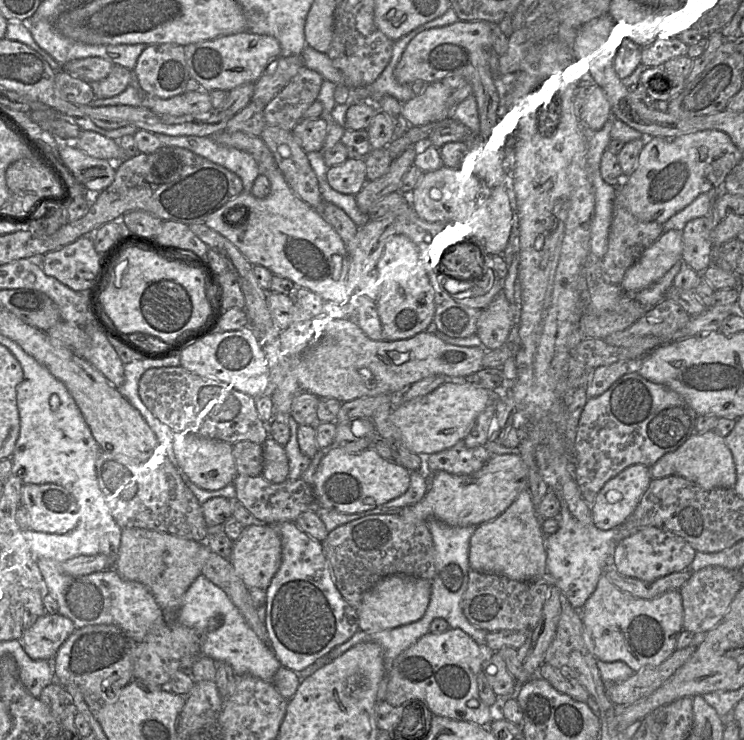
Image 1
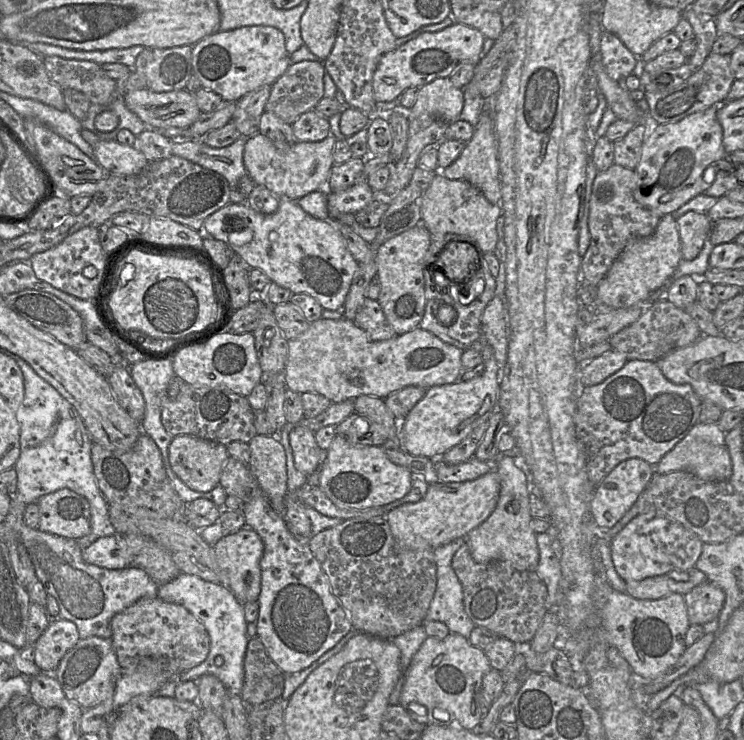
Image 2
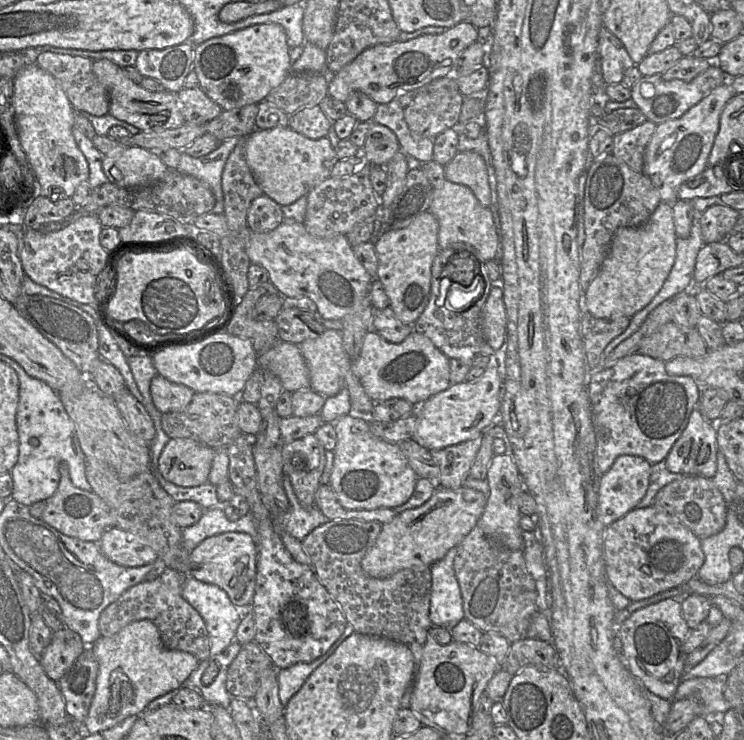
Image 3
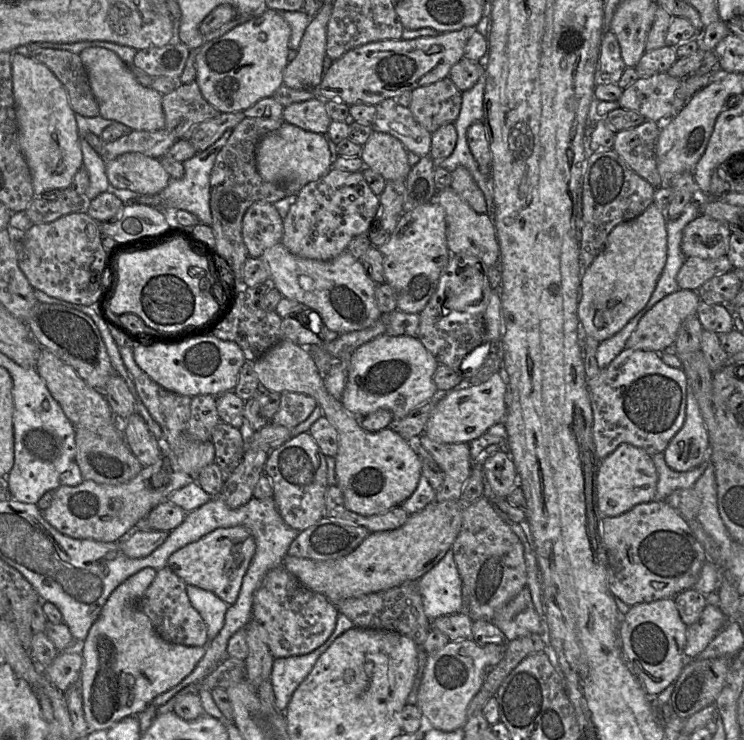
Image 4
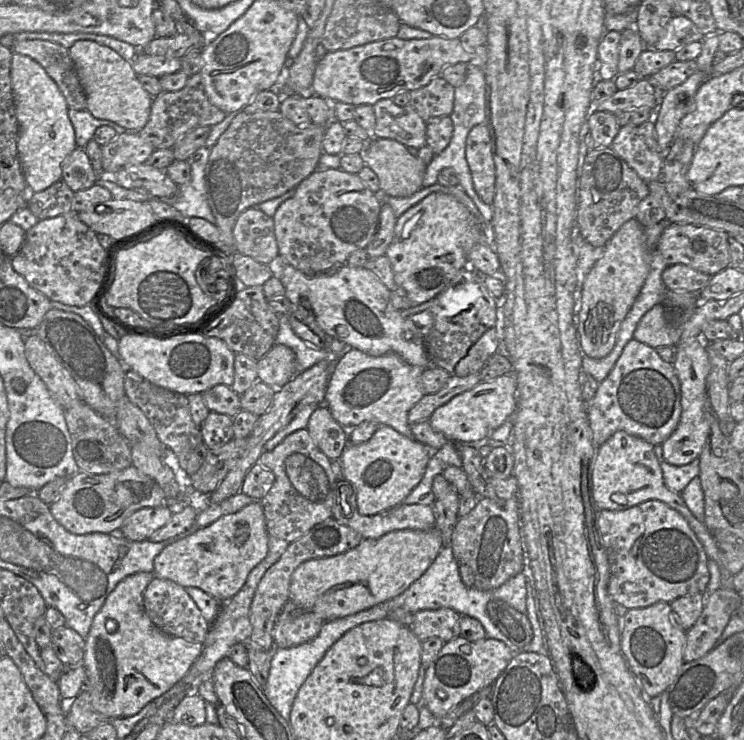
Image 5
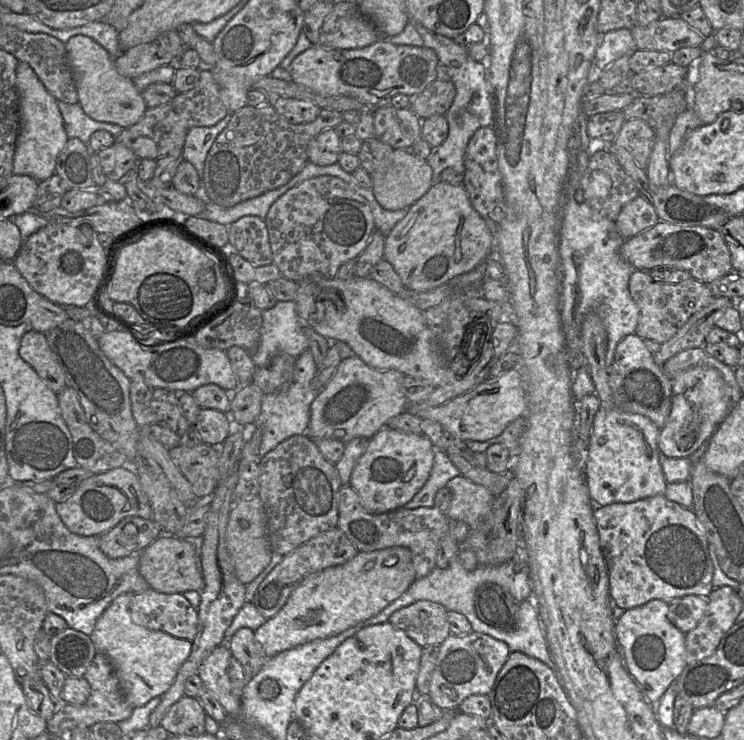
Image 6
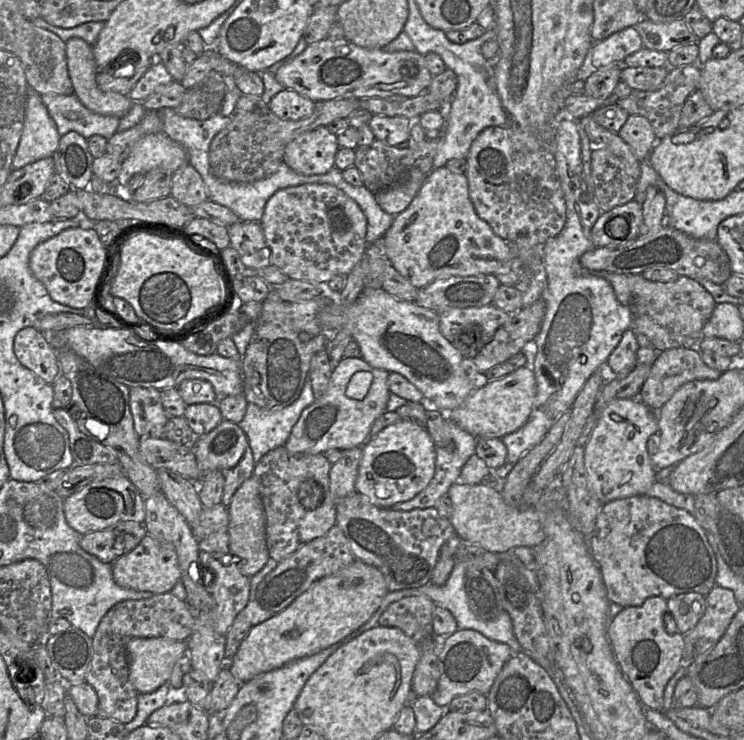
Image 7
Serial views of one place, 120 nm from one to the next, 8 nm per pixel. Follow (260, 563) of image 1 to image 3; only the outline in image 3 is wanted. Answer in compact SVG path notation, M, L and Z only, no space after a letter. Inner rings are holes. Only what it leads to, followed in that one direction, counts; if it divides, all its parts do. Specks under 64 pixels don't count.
M225 532L205 538L189 553L186 576L215 584L228 595L232 604L240 610L250 608L256 584L257 545L244 532Z

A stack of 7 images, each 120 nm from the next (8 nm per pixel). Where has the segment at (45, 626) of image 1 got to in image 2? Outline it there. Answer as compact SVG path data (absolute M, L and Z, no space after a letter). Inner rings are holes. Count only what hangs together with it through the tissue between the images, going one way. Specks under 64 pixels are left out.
M54 618L33 646L27 646L26 654L41 671L56 670L64 655L79 640L79 632L74 622Z

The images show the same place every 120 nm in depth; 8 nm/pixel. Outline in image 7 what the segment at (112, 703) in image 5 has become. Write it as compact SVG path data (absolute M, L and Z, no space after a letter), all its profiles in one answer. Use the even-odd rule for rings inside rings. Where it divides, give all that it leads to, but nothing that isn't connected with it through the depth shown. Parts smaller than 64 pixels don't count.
M130 638L126 642L126 653L130 682L138 694L146 694L168 684L175 663L187 654L187 644L166 638Z

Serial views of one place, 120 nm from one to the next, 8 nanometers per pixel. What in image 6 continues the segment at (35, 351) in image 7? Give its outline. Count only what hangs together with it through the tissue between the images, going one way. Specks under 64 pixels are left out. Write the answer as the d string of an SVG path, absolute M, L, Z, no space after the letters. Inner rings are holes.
M35 330L25 333L20 341L19 355L55 394L67 386L65 372L52 352L45 334Z

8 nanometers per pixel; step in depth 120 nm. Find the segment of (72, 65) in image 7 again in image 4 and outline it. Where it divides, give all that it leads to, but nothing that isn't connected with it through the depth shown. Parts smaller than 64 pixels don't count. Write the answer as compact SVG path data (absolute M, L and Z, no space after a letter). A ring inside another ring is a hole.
M90 47L82 50L79 56L87 71L101 117L121 122L133 130L164 129L163 95L151 87L145 87L139 83L129 66L115 52L102 47Z

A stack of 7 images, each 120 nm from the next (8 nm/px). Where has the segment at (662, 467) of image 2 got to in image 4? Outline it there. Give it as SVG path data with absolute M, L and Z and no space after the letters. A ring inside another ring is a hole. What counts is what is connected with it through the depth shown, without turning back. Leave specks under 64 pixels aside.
M688 386L685 421L663 451L665 462L675 471L686 472L708 461L709 452L710 439L708 431L702 418L698 401Z

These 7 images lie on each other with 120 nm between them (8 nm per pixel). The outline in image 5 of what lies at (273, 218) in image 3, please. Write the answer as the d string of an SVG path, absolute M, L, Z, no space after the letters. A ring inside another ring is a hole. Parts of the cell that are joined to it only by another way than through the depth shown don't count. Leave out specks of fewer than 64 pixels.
M250 207L237 218L233 227L234 252L270 264L278 256L273 218Z

